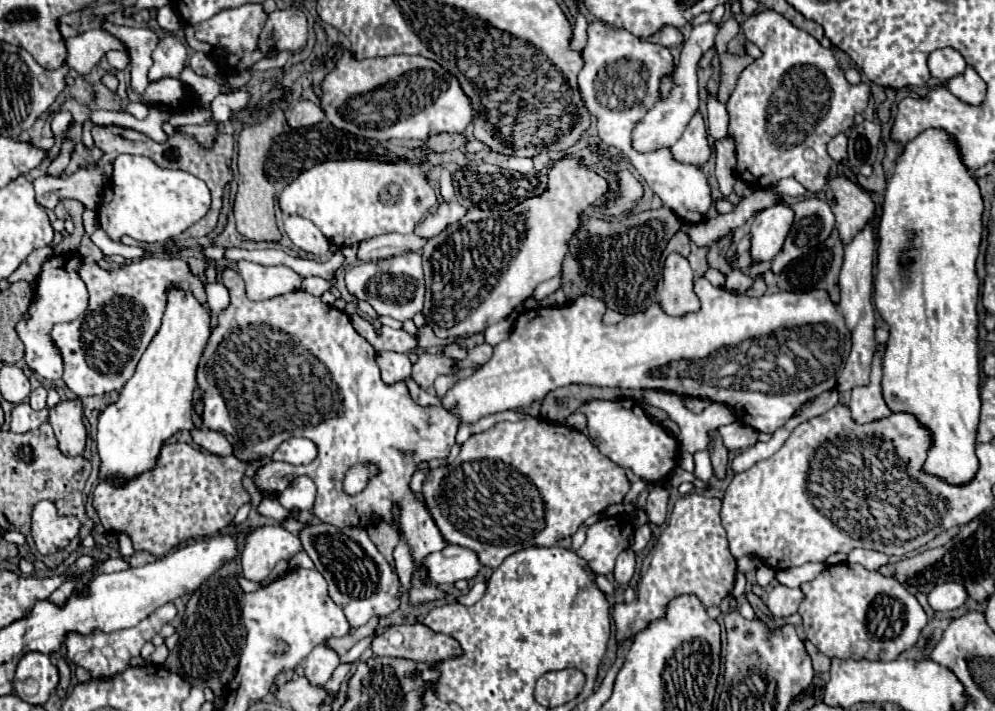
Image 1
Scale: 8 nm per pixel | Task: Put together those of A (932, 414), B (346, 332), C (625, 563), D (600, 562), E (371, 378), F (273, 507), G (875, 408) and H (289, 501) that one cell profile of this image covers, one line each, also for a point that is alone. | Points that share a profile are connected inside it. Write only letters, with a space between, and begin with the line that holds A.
A
B E
C
D
F
G
H

